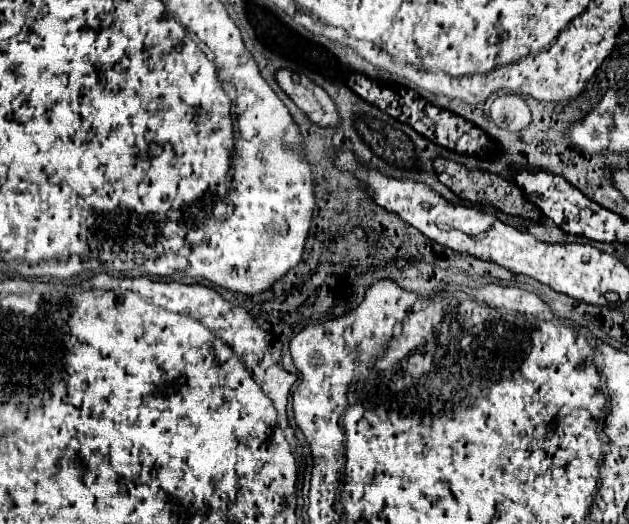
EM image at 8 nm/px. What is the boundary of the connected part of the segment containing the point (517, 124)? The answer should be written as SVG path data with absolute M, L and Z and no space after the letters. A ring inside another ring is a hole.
M501 94L493 100L491 108L491 120L505 130L521 130L531 122L529 108L525 100L517 94Z

